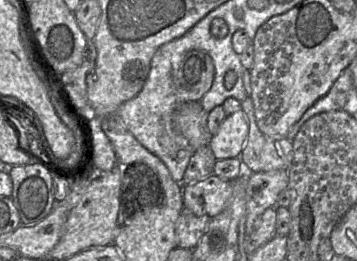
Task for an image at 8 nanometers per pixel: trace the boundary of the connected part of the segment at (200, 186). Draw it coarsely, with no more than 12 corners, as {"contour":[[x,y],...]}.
{"contour":[[214,174],[182,187],[183,205],[215,217],[232,181]]}

